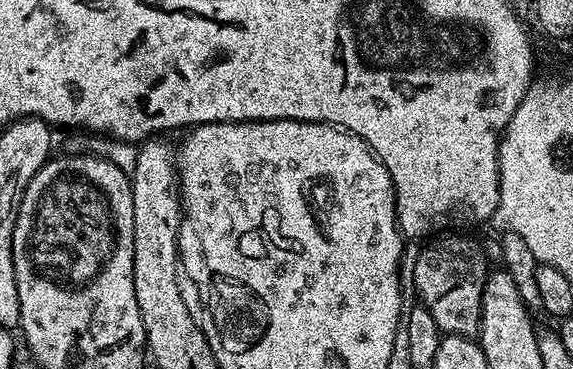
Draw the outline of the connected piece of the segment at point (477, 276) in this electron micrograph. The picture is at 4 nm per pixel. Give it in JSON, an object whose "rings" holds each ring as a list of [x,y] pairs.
{"rings":[[[438,235],[421,246],[413,292],[432,319],[436,319],[436,327],[443,334],[477,338],[488,268],[481,251],[468,238],[458,236],[462,235]]]}

